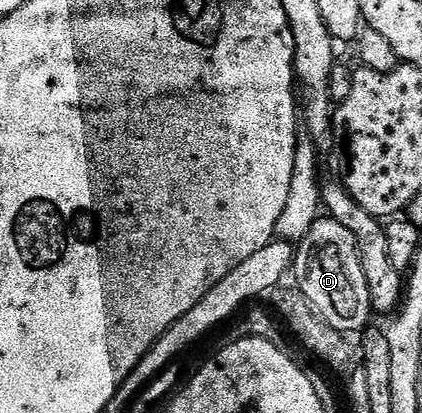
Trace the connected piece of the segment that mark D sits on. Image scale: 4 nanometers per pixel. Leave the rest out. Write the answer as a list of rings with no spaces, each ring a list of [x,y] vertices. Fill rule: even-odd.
[[[321,217],[310,225],[310,231],[306,237],[300,240],[294,251],[294,276],[296,275],[295,286],[304,294],[306,301],[316,310],[330,326],[345,333],[363,332],[369,326],[373,318],[372,302],[370,301],[369,290],[366,289],[366,276],[362,273],[362,261],[358,257],[358,249],[354,236],[350,229],[338,221],[327,217]]]

